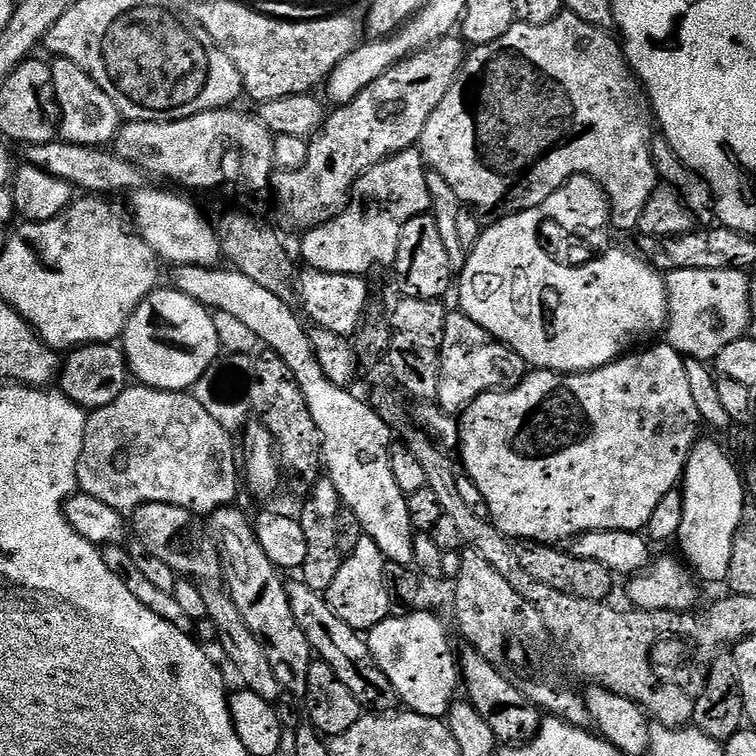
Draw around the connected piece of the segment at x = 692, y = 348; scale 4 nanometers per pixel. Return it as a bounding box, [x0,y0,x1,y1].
[666,268,754,362]

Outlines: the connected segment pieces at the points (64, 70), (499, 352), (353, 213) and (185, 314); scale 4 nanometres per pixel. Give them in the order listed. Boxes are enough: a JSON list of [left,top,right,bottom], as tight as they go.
[[51,58,122,148],[435,312,526,414],[300,147,431,276],[122,286,222,392]]

